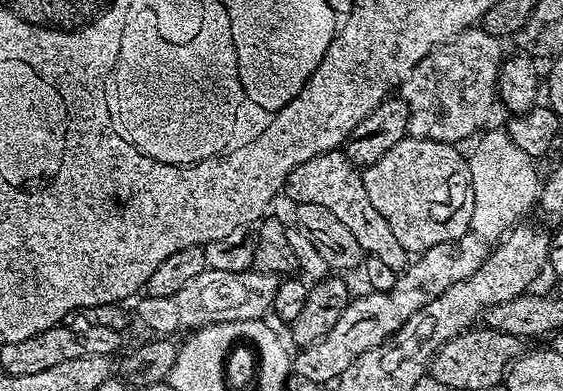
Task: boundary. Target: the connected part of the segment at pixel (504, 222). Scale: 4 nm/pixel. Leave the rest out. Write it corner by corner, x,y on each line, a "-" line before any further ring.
507,129
487,130
479,135
480,143
473,148
472,154
470,150
467,155
470,176
474,180
471,233
486,240
496,240
517,225
519,218
516,217
523,210
537,205
542,178
536,175
537,163
510,140

